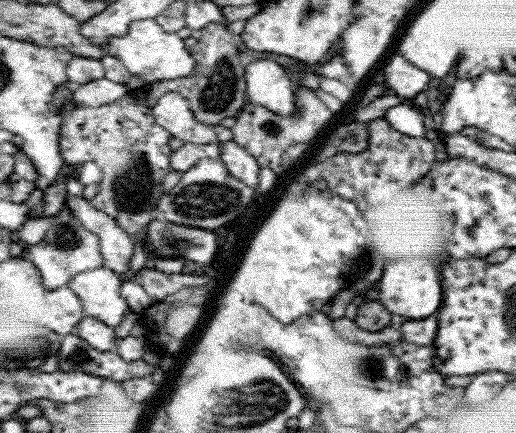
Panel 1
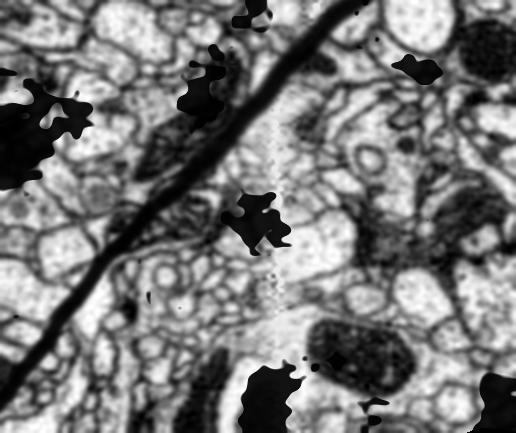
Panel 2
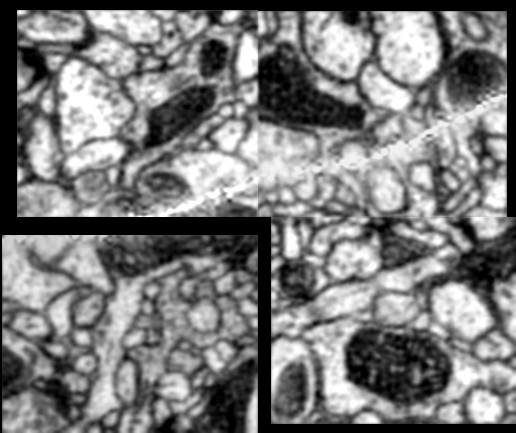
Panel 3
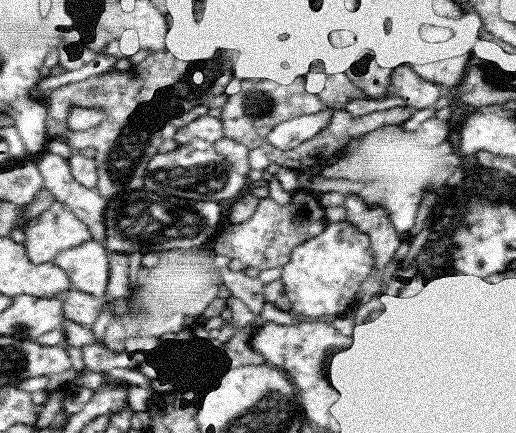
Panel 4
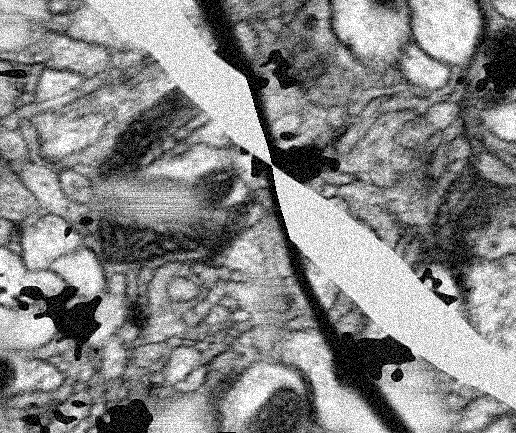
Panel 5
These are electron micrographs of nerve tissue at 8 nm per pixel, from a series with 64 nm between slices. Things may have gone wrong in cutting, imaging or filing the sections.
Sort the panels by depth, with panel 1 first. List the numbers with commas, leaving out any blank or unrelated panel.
1, 4, 5, 2, 3

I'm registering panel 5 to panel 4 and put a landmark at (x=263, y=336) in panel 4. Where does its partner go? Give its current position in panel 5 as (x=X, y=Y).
(x=270, y=340)

